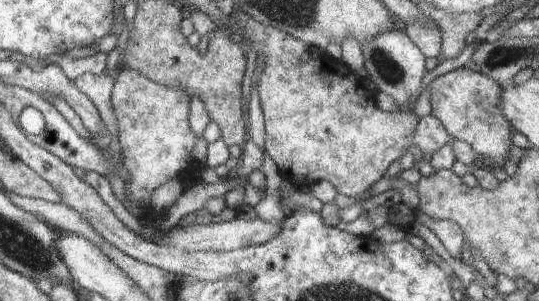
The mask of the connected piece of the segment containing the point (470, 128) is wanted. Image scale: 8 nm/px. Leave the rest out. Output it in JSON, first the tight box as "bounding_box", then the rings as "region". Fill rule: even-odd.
{"bounding_box":[430,66,514,167],"region":[[[468,66],[459,68],[452,72],[436,78],[430,83],[430,106],[432,115],[440,120],[444,129],[452,139],[468,144],[477,154],[488,157],[496,167],[503,167],[510,160],[508,150],[512,148],[512,136],[514,134],[512,124],[506,120],[506,116],[500,110],[500,88],[501,84],[488,78],[480,72],[469,70]]]}

